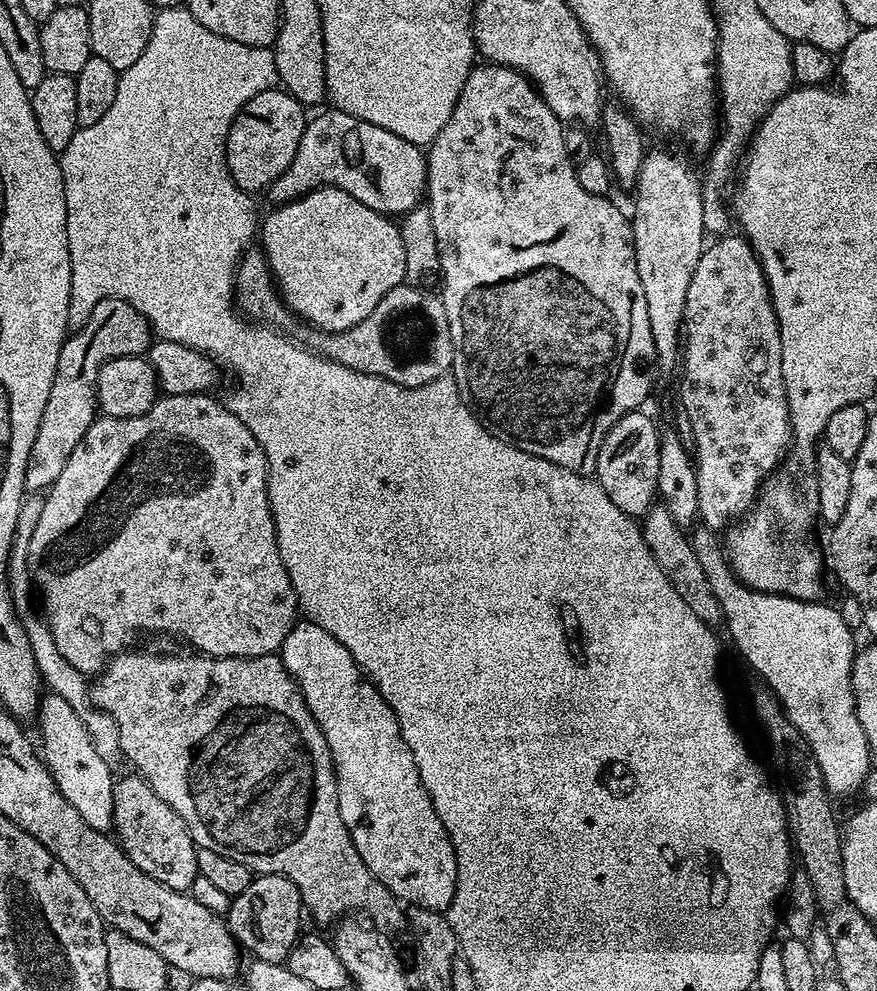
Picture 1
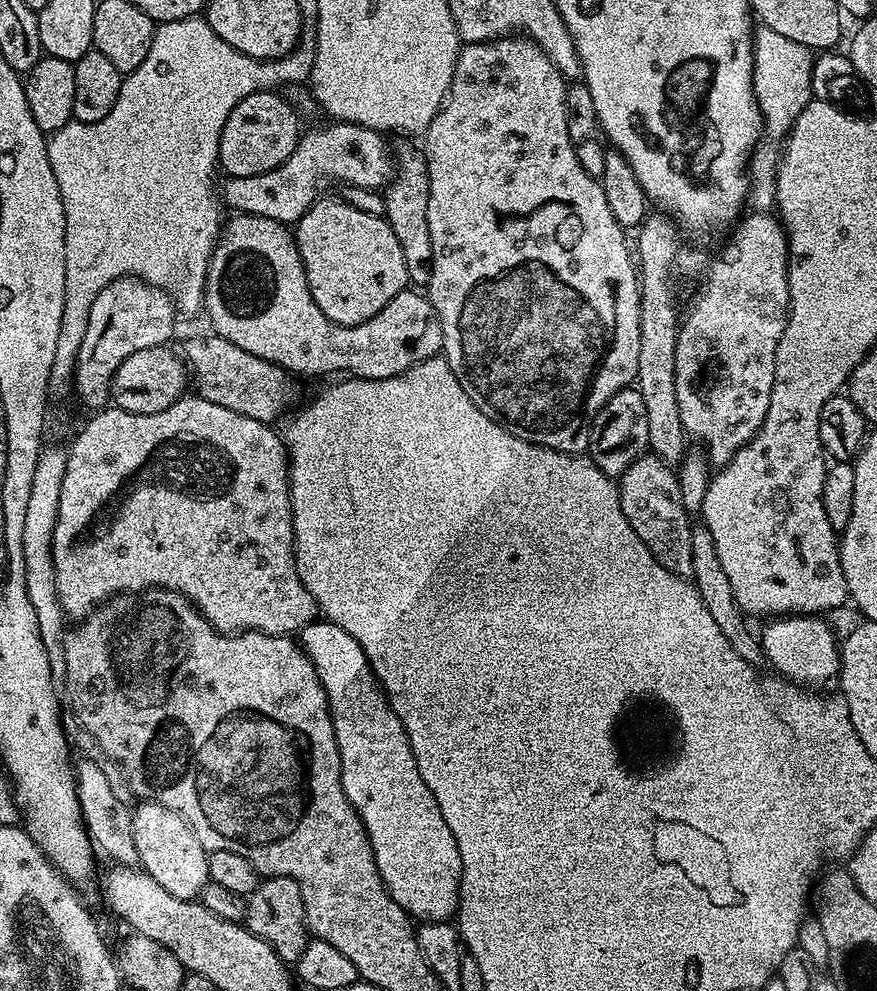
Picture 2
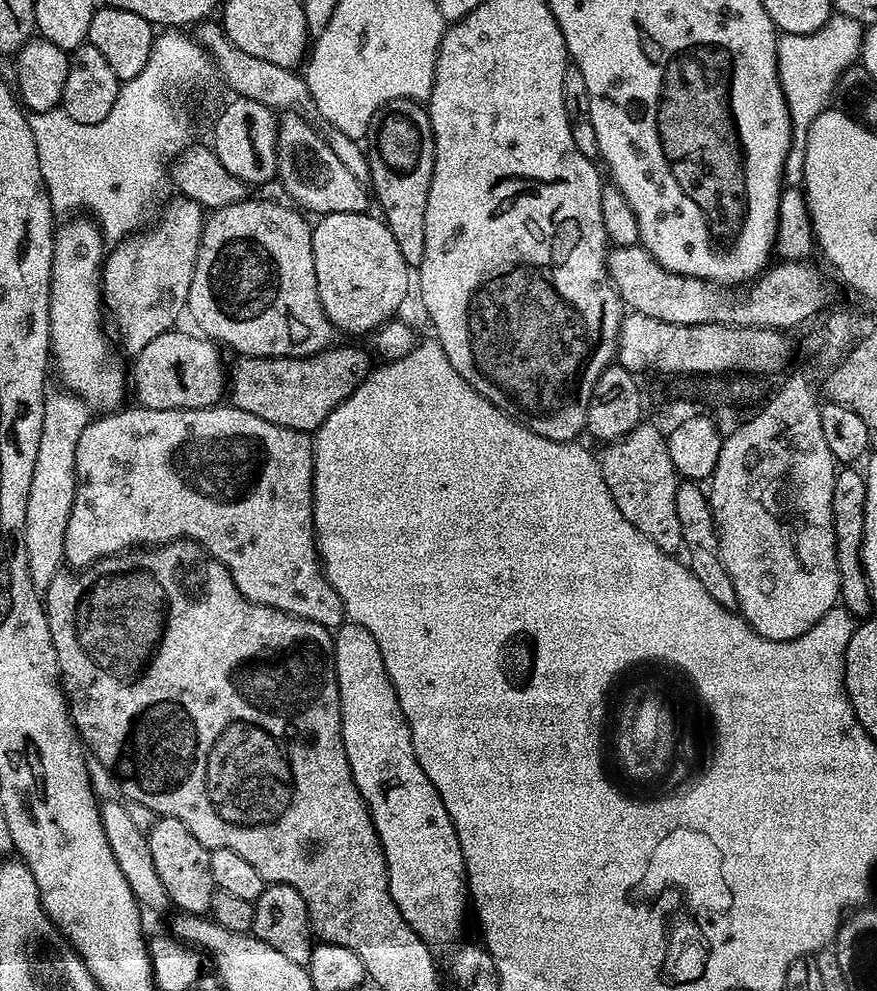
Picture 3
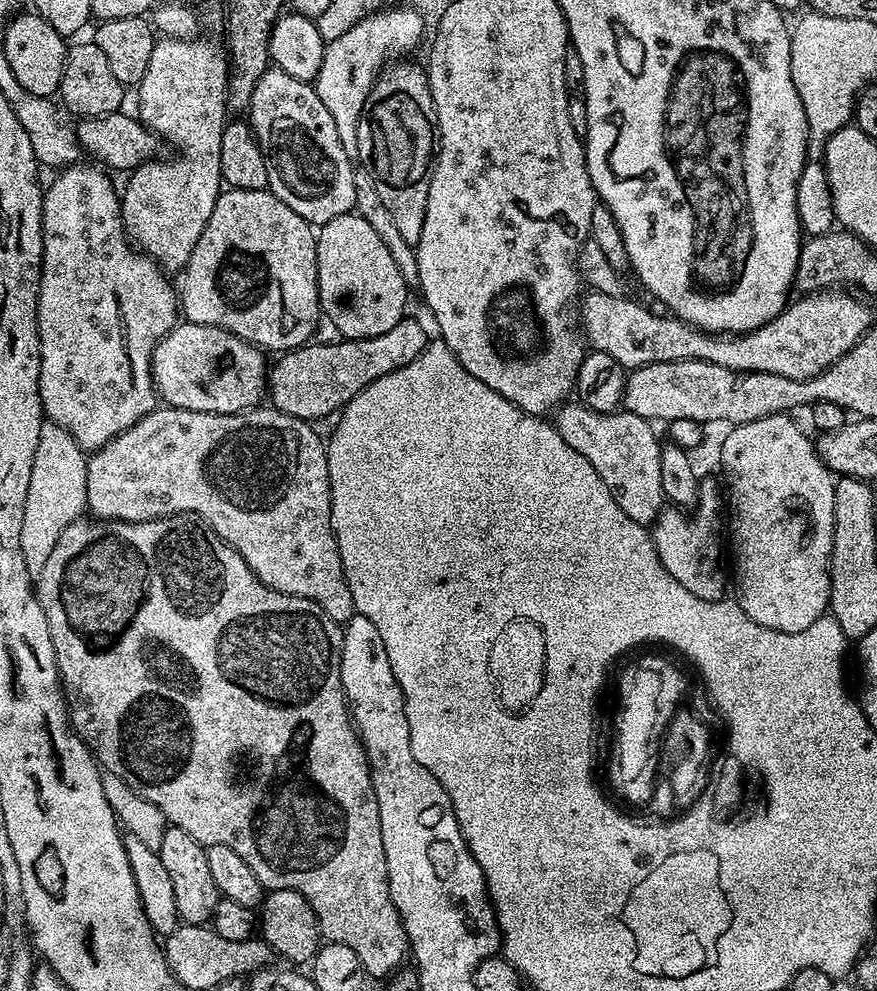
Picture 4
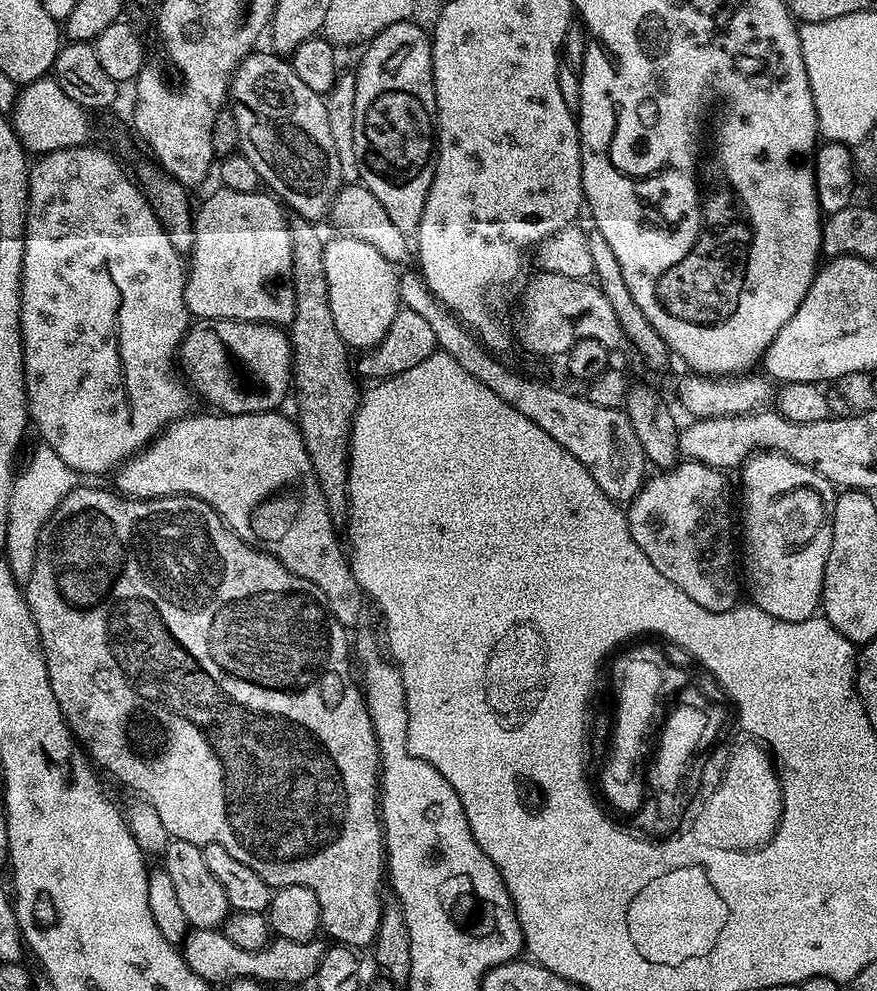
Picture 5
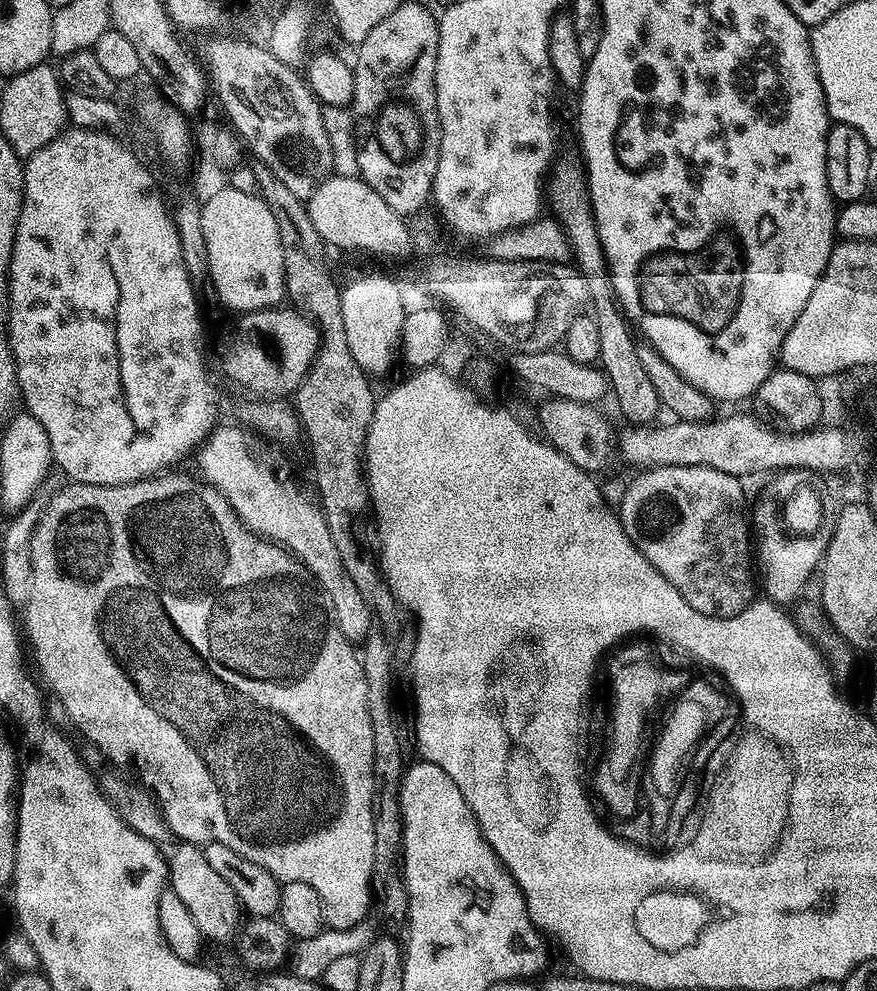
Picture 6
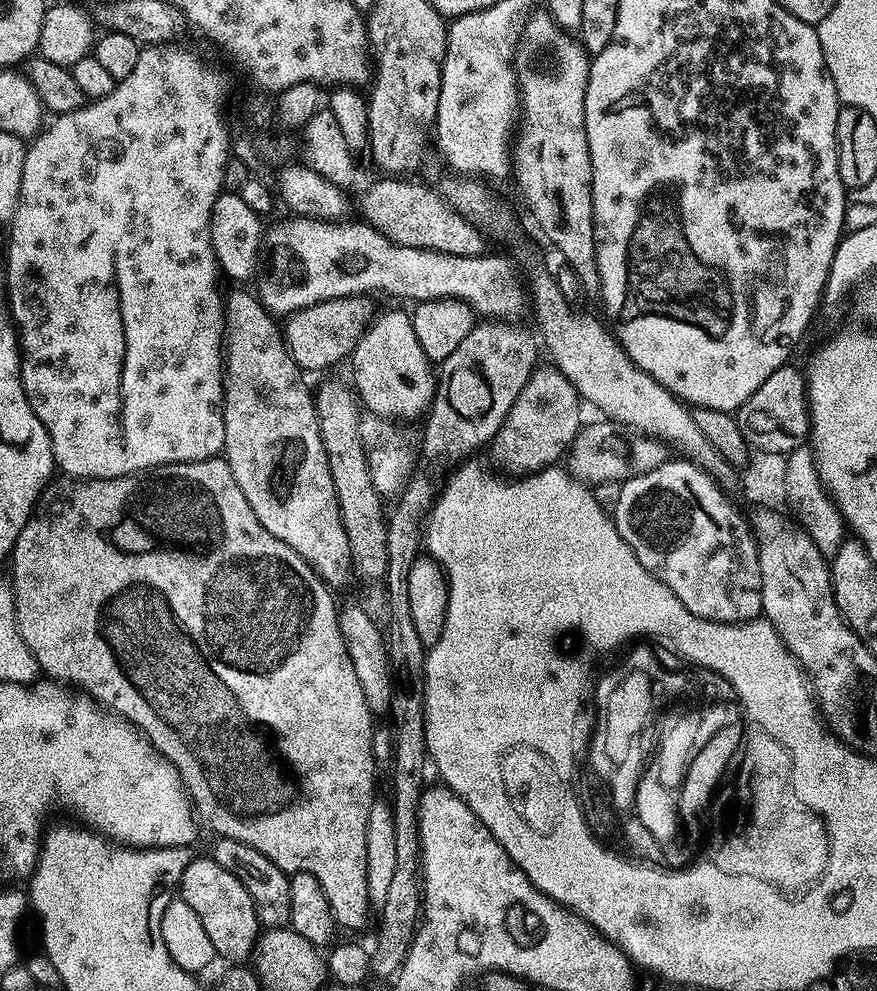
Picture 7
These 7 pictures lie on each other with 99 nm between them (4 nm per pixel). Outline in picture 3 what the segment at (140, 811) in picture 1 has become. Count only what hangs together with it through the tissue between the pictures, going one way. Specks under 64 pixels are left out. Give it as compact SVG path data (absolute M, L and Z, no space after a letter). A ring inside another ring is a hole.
M173 816L156 818L146 833L151 857L154 858L154 869L158 872L171 903L175 906L177 904L180 907L179 911L184 914L207 913L212 906L212 893L217 891L214 874L210 874L210 849L202 846L202 842L198 842L198 838L190 834L186 822L178 822L178 818Z

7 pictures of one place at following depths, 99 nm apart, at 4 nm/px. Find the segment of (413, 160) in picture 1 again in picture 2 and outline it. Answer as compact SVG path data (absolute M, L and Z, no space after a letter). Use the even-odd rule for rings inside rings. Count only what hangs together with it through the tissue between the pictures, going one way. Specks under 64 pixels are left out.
M327 122L328 124L324 124L321 128L312 128L303 133L301 135L300 141L296 144L296 149L294 150L294 154L290 154L290 158L286 162L282 162L282 166L278 166L274 170L266 170L266 174L254 174L253 176L228 176L225 179L225 184L223 188L222 184L222 200L225 205L236 214L243 214L246 216L261 216L262 218L270 218L274 222L278 222L279 224L286 224L289 226L295 225L297 220L300 220L304 216L304 211L310 207L311 204L316 203L318 199L318 193L316 191L319 190L320 187L323 186L327 180L337 180L338 183L342 184L341 186L349 186L352 185L354 187L367 188L371 190L380 190L385 187L391 181L394 175L394 156L390 151L390 144L388 148L388 144L383 135L381 133L376 132L373 128L367 128L366 126L358 126L357 124L345 124L343 122Z

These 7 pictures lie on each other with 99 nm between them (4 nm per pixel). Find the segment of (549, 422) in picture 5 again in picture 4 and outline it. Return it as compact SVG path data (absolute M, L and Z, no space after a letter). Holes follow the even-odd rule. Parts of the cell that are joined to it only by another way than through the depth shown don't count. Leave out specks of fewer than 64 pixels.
M583 402L572 403L565 403L555 413L554 427L558 434L566 438L566 446L578 450L578 454L598 470L598 478L606 482L614 502L618 502L634 522L651 525L666 504L662 490L662 442L656 438L652 429L655 427L638 414L625 410L599 412L587 408Z

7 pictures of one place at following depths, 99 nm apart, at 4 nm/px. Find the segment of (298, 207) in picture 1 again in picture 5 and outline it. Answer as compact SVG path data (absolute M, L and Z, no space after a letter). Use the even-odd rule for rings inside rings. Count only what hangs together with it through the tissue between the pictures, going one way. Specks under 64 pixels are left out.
M347 234L337 235L337 240L329 239L324 246L324 265L330 298L330 314L334 314L334 326L342 334L349 349L371 350L390 330L400 303L400 278L394 264L383 257L365 241Z

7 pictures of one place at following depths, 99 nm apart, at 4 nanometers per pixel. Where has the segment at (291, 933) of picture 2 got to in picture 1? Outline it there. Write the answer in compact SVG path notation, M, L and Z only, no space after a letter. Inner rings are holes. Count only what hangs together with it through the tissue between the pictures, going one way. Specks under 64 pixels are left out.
M257 875L242 894L232 897L226 923L230 934L245 953L253 952L251 955L262 962L282 964L302 935L300 915L303 917L305 912L298 886L290 882L290 878Z

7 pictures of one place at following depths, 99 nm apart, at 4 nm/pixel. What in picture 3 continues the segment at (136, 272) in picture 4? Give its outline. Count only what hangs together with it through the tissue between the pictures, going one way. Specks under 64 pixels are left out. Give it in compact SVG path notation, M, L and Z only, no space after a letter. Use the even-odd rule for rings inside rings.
M68 218L61 224L64 225L54 232L50 280L50 352L54 357L54 372L60 375L64 383L61 385L76 393L89 409L100 414L115 412L125 403L126 368L120 365L118 357L108 356L108 336L104 333L102 269L106 241L90 218Z

